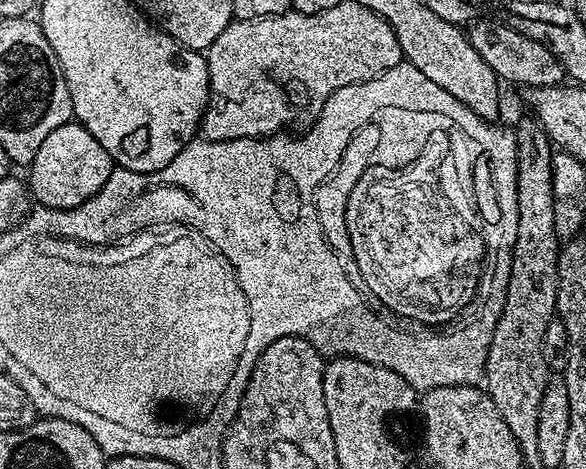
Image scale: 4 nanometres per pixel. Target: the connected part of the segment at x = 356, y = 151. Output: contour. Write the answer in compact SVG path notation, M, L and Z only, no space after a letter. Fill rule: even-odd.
M362 126L354 135L354 139L350 139L350 143L346 147L346 151L342 151L342 159L338 163L338 167L334 167L334 171L323 183L316 189L316 218L322 227L324 237L330 243L330 247L338 255L338 263L342 263L342 271L346 271L346 279L350 279L350 283L354 283L354 287L362 295L362 299L368 308L372 309L377 315L385 312L384 304L370 291L370 287L366 287L366 279L362 279L362 271L358 271L358 259L354 259L354 247L350 243L350 235L346 227L346 203L350 191L354 191L354 183L358 183L358 179L367 170L364 165L365 158L368 158L372 152L373 145L376 145L377 129Z

